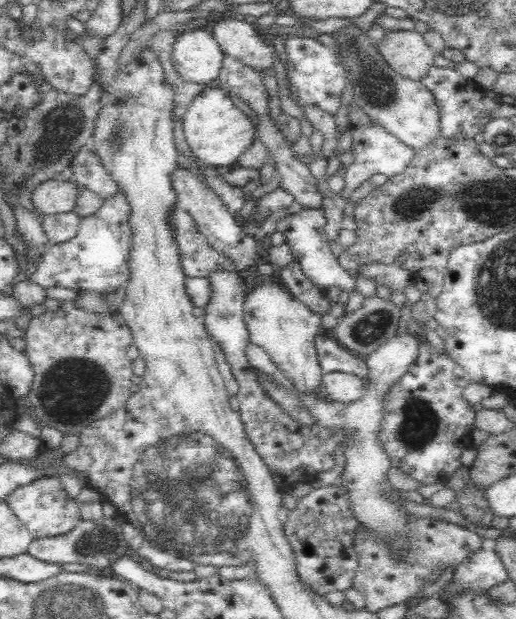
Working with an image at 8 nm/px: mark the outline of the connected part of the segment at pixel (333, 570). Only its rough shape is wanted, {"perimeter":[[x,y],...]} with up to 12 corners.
{"perimeter":[[338,484],[315,485],[282,523],[299,580],[351,588],[359,521]]}

